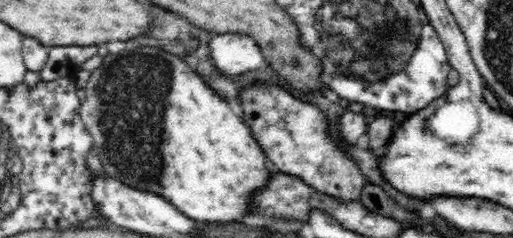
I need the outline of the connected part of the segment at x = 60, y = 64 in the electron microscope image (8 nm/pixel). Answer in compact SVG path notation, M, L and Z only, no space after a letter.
M53 46L49 47L49 55L40 70L42 81L50 82L55 78L71 78L82 68L82 64L97 54L96 46Z

